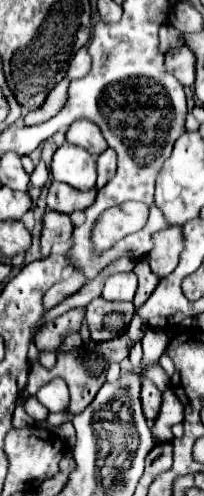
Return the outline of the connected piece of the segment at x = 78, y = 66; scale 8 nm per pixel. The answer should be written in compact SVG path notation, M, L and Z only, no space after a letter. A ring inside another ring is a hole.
M82 47L82 49L74 55L74 61L70 63L68 79L80 79L80 77L84 77L84 75L88 73L88 69L90 69L90 63L92 63L90 53L88 53L86 47Z

